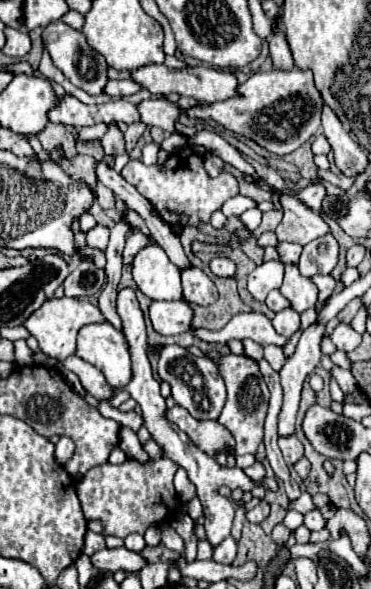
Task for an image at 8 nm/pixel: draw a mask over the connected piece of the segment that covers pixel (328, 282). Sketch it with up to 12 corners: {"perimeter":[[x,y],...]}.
{"perimeter":[[330,275],[312,277],[320,289],[316,309],[320,311],[330,297],[336,281]]}

